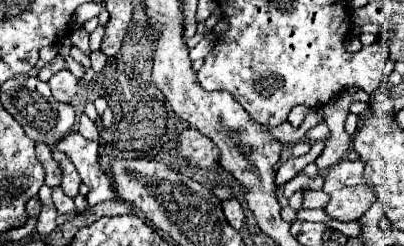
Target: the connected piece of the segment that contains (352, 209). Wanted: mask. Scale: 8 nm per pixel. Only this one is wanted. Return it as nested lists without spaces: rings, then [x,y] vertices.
[[[339,161],[327,171],[323,191],[331,195],[331,201],[325,213],[333,219],[355,221],[377,201],[377,193],[365,185],[361,169],[361,161]]]

